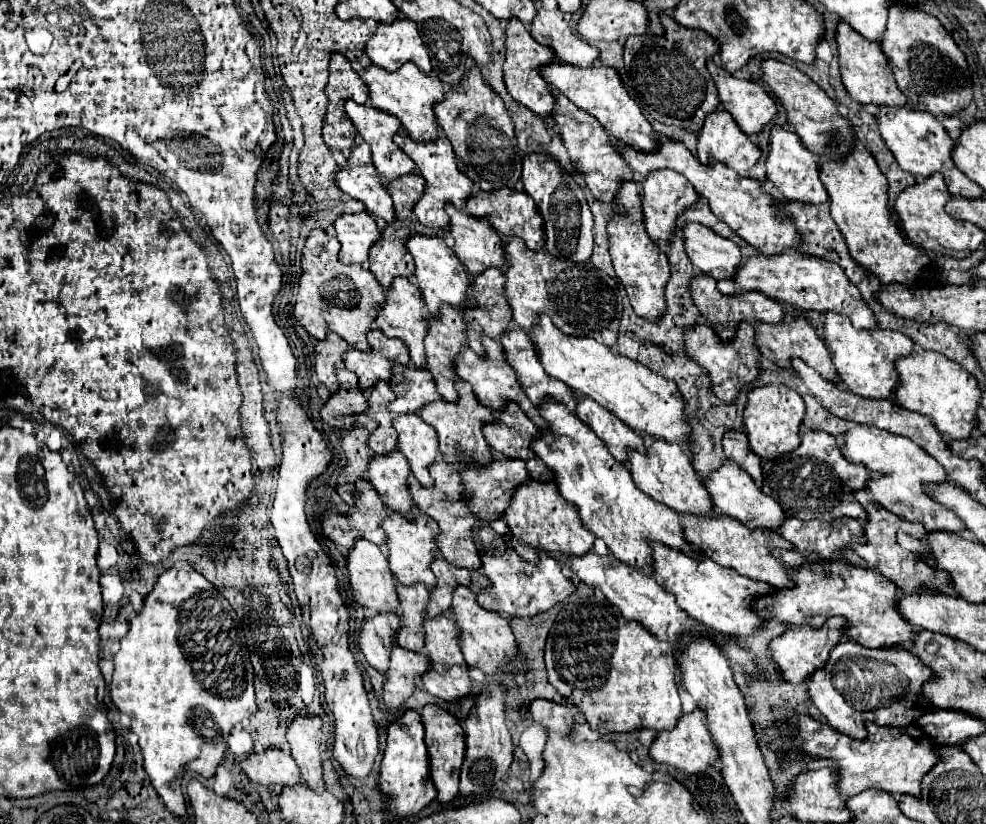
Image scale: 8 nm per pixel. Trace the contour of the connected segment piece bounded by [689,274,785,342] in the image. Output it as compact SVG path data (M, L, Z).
M697 274L689 282L689 292L691 292L693 304L699 308L701 316L709 322L709 326L713 328L713 332L721 340L725 340L725 342L731 340L731 336L735 334L735 324L739 324L741 320L761 320L761 322L777 324L785 316L785 312L781 310L781 306L777 304L777 300L771 300L769 296L763 296L761 292L737 292L733 296L725 296L725 294L717 292L715 280L711 276L707 276L707 274Z

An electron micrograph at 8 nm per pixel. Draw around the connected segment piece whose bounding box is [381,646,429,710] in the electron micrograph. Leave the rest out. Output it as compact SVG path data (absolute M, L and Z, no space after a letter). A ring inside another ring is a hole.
M393 646L391 648L391 664L389 670L383 674L383 694L381 700L387 710L397 710L415 688L415 680L425 672L429 660L423 654Z

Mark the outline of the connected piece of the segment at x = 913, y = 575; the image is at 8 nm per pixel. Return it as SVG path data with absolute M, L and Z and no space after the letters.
M869 502L869 504L865 506L865 510L867 510L867 516L869 516L869 522L867 522L867 526L865 526L867 544L851 544L851 548L853 548L853 552L857 552L857 554L869 564L869 568L877 570L877 572L883 574L885 578L891 578L891 580L897 584L899 594L901 594L901 592L905 592L905 594L907 594L907 592L915 592L915 588L919 588L919 584L929 586L929 588L935 588L935 590L941 590L941 592L953 592L951 586L949 586L949 580L941 580L941 576L943 576L941 572L933 572L933 570L925 568L923 560L915 560L915 558L911 556L911 552L905 552L905 550L897 544L897 540L895 540L895 534L897 534L899 530L903 530L903 528L905 528L905 532L923 538L923 536L927 534L927 530L925 530L921 524L913 524L913 526L911 526L911 524L903 522L901 518L897 518L895 514L887 512L883 506L875 504L875 502Z

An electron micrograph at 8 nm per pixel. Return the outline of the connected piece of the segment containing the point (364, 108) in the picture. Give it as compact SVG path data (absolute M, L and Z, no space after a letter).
M347 100L345 102L345 112L347 116L351 118L353 126L357 128L359 136L371 146L371 160L373 160L373 166L377 168L377 172L385 178L385 180L393 180L393 178L399 178L403 174L411 174L415 172L415 164L409 160L409 156L397 148L393 144L393 136L395 132L399 132L399 120L395 120L395 116L387 116L387 112L379 112L377 108L371 108L367 104L357 104L353 100Z

